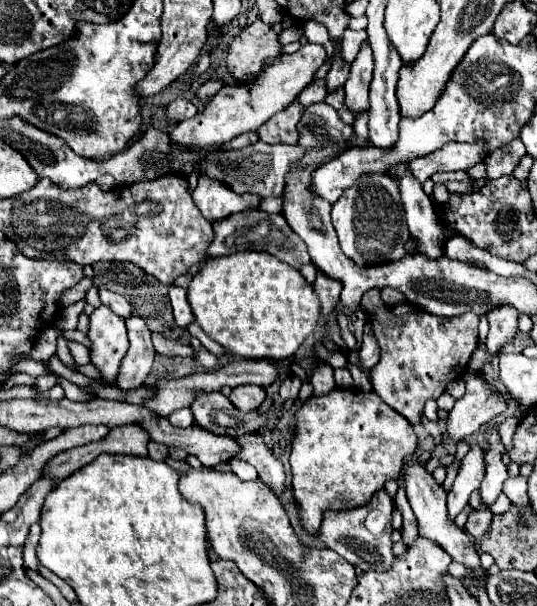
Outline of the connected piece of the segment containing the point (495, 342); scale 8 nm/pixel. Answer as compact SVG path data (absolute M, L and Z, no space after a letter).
M502 304L486 314L490 322L490 332L486 338L486 346L490 354L496 354L508 340L514 338L518 330L518 312L510 304Z

